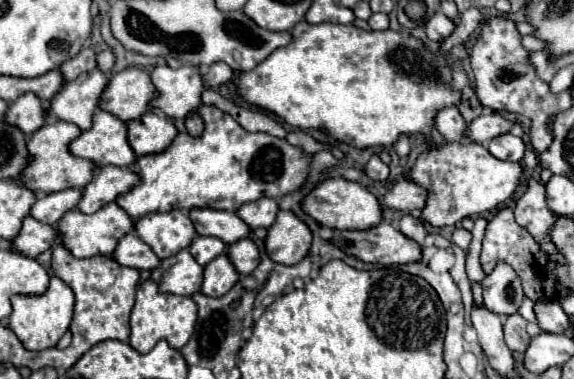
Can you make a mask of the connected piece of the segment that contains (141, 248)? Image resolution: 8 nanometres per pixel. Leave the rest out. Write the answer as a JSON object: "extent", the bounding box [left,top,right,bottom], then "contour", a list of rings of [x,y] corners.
{"extent":[114,233,160,271],"contour":[[[128,233],[120,239],[120,243],[114,251],[114,259],[120,265],[134,267],[138,271],[152,271],[160,263],[156,253],[134,233]]]}

